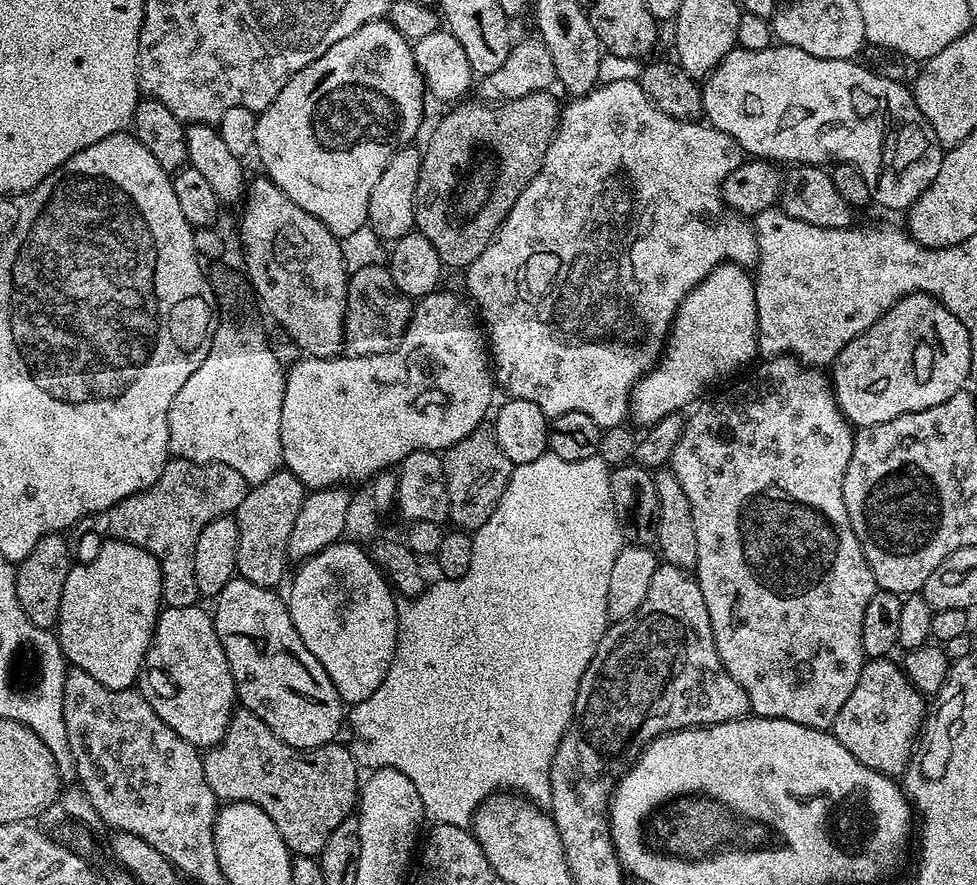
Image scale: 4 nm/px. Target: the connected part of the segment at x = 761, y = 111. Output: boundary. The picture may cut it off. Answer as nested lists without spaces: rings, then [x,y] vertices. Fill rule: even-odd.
[[[777,43],[766,50],[746,50],[739,46],[732,49],[730,54],[722,58],[722,62],[703,81],[700,93],[702,105],[702,116],[711,127],[722,130],[730,134],[740,143],[749,157],[759,158],[769,162],[781,162],[785,160],[788,166],[828,166],[833,162],[836,164],[849,164],[862,174],[862,178],[868,187],[868,194],[871,203],[881,204],[884,208],[901,208],[907,210],[912,207],[917,198],[938,178],[938,170],[944,161],[945,149],[940,147],[938,138],[930,126],[930,122],[918,110],[916,100],[912,97],[909,85],[899,84],[896,80],[891,80],[888,76],[879,76],[876,72],[871,72],[864,64],[858,63],[855,59],[834,60],[832,58],[814,57],[805,50],[800,50],[794,46]]]

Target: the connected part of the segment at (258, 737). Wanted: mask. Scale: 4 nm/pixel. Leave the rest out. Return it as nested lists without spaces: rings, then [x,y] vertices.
[[[243,706],[235,709],[226,734],[203,753],[202,759],[204,777],[210,790],[214,790],[217,801],[250,802],[266,810],[266,814],[270,814],[270,822],[278,826],[278,834],[282,834],[289,852],[296,856],[319,857],[322,846],[326,846],[326,838],[330,838],[330,833],[346,817],[353,815],[358,804],[358,765],[351,747],[344,745],[343,748],[340,742],[333,742],[317,748],[295,748],[282,742],[282,738],[278,738],[262,718]]]

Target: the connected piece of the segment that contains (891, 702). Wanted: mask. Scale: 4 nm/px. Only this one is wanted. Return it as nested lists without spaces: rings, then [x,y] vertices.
[[[872,658],[865,662],[850,698],[846,698],[842,710],[838,710],[838,718],[834,718],[830,731],[862,766],[870,766],[870,770],[878,770],[883,776],[900,778],[908,768],[917,737],[926,724],[926,697],[909,682],[903,667],[894,661]]]

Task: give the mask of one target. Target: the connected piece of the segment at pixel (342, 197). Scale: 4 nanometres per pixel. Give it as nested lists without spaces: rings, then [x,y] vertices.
[[[387,19],[366,22],[366,26],[354,30],[354,34],[342,38],[342,42],[334,42],[334,46],[326,50],[326,54],[314,58],[310,66],[298,70],[286,82],[286,86],[278,90],[278,98],[274,98],[274,102],[270,102],[270,106],[257,115],[255,151],[260,152],[260,160],[265,168],[263,171],[268,179],[278,185],[298,206],[302,206],[306,214],[318,218],[322,226],[329,228],[336,237],[342,238],[346,234],[354,234],[354,230],[368,224],[368,196],[374,190],[374,186],[378,186],[378,178],[382,178],[382,170],[386,170],[386,166],[392,161],[394,149],[397,146],[411,145],[415,141],[412,139],[415,138],[416,131],[424,120],[424,100],[426,101],[424,77],[420,75],[416,65],[412,44],[402,34],[398,34],[398,30],[394,30],[394,26],[388,23]]]

